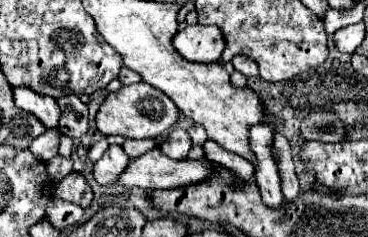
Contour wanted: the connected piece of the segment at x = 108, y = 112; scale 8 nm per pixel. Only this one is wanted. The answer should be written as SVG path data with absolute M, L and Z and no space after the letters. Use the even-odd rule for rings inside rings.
M144 82L122 86L118 92L112 92L104 98L96 114L96 128L102 136L124 136L124 138L158 138L168 132L178 120L176 106L168 102L168 96L154 86Z

